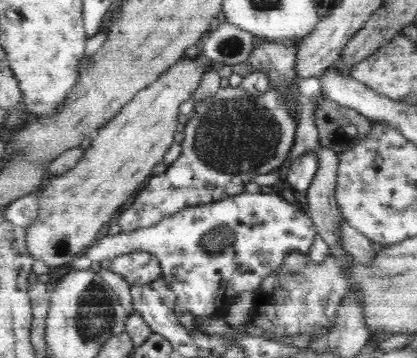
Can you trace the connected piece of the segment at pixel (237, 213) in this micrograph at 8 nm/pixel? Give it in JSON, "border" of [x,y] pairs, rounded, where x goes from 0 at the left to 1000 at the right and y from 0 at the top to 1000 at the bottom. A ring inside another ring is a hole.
{"border":[[[585,534],[583,539],[525,559],[513,561],[511,570],[487,570],[475,575],[458,575],[456,581],[439,581],[434,592],[420,595],[417,603],[398,606],[357,637],[333,637],[319,648],[285,648],[276,656],[245,656],[235,670],[218,684],[199,707],[206,707],[218,729],[252,729],[252,723],[273,723],[295,707],[314,707],[314,701],[348,701],[379,721],[379,732],[386,743],[388,774],[398,785],[398,796],[405,807],[412,807],[422,824],[422,849],[458,874],[468,888],[501,885],[501,891],[516,891],[520,883],[537,883],[549,863],[549,852],[556,852],[556,838],[573,824],[573,818],[592,818],[592,813],[612,816],[616,802],[631,791],[635,774],[645,774],[659,763],[679,729],[688,723],[688,712],[698,704],[731,707],[736,715],[743,712],[741,696],[751,684],[751,668],[755,668],[758,640],[739,603],[739,592],[731,581],[712,575],[707,567],[693,567],[683,559],[669,536],[652,539],[597,539]]]}

